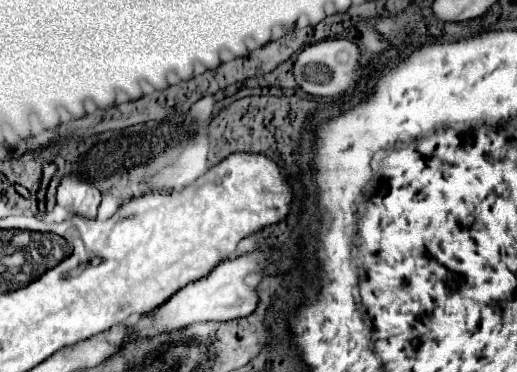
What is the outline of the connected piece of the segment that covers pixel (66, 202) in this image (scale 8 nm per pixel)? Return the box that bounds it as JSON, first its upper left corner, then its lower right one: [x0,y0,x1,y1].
[56,176,100,218]

